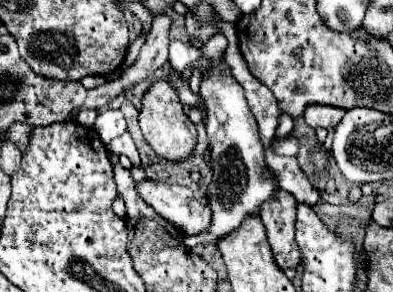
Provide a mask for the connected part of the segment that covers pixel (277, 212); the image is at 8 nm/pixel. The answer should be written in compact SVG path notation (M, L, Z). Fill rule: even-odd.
M279 191L273 203L267 203L265 207L261 207L259 217L267 229L273 257L281 269L297 267L301 261L297 243L293 239L295 221L297 221L297 205L299 203L297 199L293 199L293 195L289 195L287 191Z

